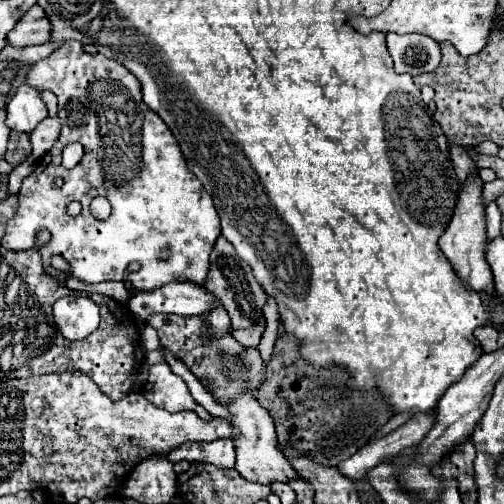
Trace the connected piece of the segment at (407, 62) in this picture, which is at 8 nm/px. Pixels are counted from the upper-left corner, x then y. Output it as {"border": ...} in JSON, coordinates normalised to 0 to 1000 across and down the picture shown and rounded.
{"border":[[[768,67],[768,99],[792,147],[859,143],[875,119],[871,87],[839,67]]]}

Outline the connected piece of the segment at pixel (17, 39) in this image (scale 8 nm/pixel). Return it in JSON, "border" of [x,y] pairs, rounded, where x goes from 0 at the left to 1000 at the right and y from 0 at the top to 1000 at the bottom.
{"border":[[[73,8],[14,67],[14,87],[22,91],[89,87],[93,79],[97,79],[97,40],[89,40],[89,24],[73,16]]]}

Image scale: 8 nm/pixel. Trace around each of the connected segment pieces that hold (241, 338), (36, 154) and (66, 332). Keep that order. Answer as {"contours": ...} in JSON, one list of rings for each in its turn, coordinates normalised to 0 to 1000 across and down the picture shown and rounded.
{"contours":[[[[486,651],[486,655],[458,655],[462,671],[482,687],[482,690],[506,690],[518,675],[522,651]]],[[[89,234],[73,246],[69,258],[58,262],[62,278],[62,313],[81,313],[97,294],[105,290],[105,278],[113,278],[117,262],[117,238],[113,234]]],[[[133,587],[109,599],[105,627],[117,659],[133,675],[177,667],[196,643],[196,611],[173,587]]]]}

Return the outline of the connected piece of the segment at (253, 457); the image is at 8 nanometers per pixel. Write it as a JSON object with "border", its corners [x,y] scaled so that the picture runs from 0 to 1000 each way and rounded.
{"border":[[[474,778],[466,790],[458,790],[446,802],[446,810],[454,810],[454,821],[458,821],[454,841],[474,853],[474,861],[462,865],[462,881],[466,881],[466,897],[470,897],[466,933],[478,944],[486,944],[490,952],[502,952],[502,956],[518,956],[518,960],[538,960],[550,952],[569,956],[573,948],[589,944],[589,937],[577,929],[573,913],[562,905],[562,897],[554,889],[542,829],[514,802],[514,794],[506,790],[502,778]]]}

